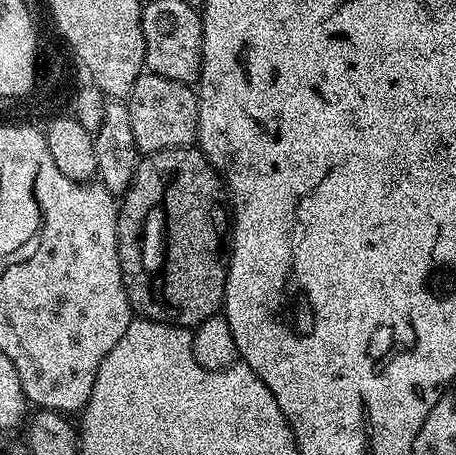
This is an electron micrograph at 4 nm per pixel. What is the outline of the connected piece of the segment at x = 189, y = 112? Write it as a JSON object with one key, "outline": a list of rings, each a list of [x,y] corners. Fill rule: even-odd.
{"outline":[[[142,72],[127,96],[127,105],[135,144],[142,155],[194,145],[197,136],[197,96],[192,85]]]}

